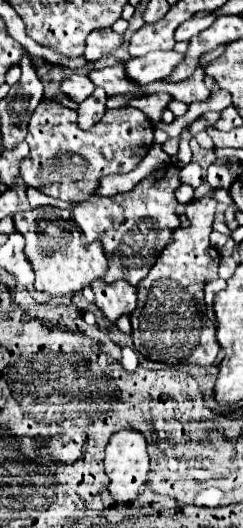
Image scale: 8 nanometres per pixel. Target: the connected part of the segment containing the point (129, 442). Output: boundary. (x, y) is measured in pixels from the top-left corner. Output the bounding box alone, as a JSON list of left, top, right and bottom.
[104,429,150,503]

